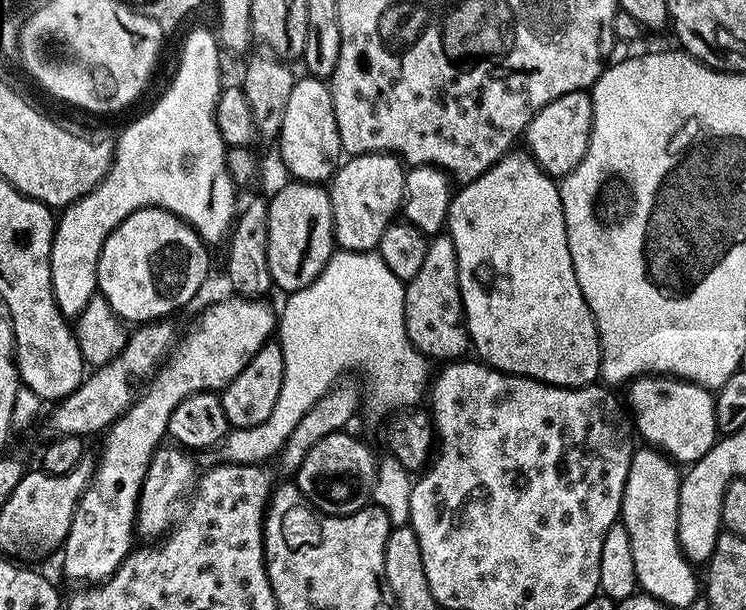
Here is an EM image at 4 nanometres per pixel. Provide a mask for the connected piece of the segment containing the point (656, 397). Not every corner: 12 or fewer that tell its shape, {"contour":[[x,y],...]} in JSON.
{"contour":[[637,376],[635,431],[691,466],[716,445],[716,401],[701,384]]}

